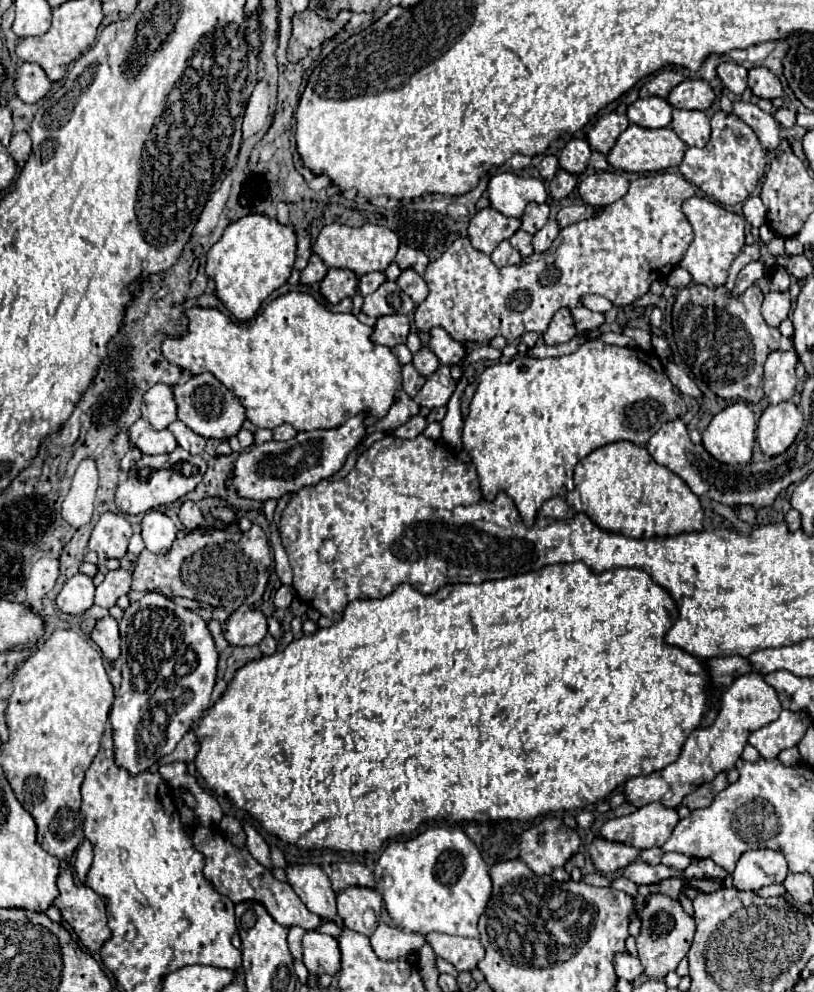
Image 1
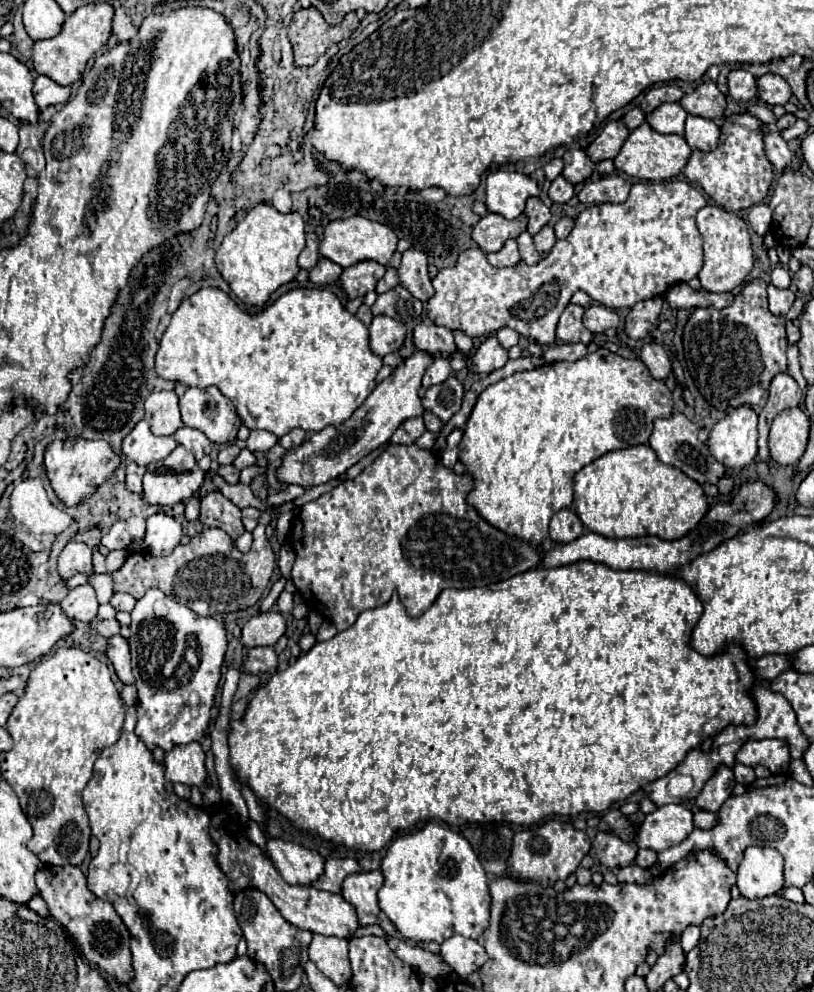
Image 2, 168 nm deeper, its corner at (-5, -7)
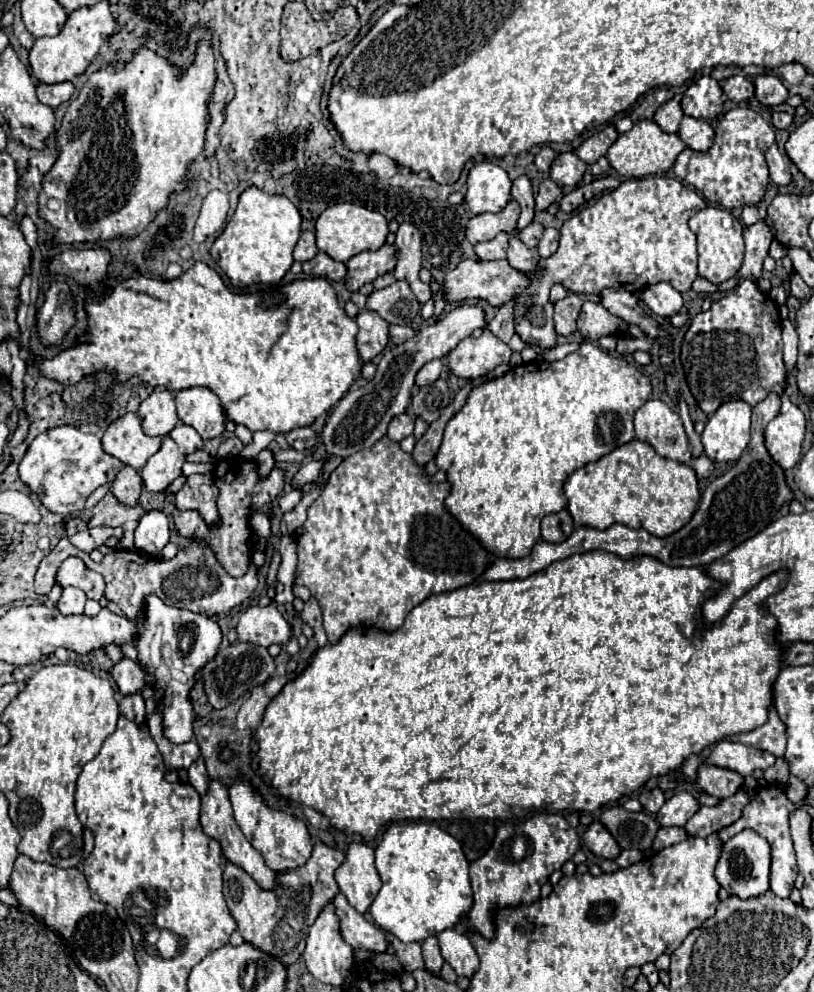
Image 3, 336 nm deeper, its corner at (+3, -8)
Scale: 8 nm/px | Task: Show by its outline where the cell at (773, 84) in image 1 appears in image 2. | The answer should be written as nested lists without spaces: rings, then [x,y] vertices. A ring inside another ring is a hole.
[[[766,73],[758,79],[758,97],[764,99],[768,105],[786,105],[792,97],[792,91],[780,75]]]

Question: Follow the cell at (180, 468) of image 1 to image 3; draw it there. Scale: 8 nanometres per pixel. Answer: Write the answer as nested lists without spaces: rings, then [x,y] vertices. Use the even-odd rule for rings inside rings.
[[[166,436],[162,440],[160,450],[146,462],[140,476],[144,480],[144,488],[150,492],[164,492],[168,484],[182,474],[184,454],[178,450],[176,442]]]

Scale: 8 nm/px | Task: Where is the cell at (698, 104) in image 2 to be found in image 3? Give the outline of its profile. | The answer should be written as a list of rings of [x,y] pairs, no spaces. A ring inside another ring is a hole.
[[[712,76],[696,80],[682,96],[682,110],[686,116],[714,120],[724,108],[724,94]]]

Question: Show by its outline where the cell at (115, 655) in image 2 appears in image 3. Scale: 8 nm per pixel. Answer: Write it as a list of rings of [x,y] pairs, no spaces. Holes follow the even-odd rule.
[[[128,658],[114,664],[112,678],[116,680],[116,684],[118,684],[118,688],[124,696],[126,694],[136,694],[146,686],[146,672],[136,662],[132,662]]]

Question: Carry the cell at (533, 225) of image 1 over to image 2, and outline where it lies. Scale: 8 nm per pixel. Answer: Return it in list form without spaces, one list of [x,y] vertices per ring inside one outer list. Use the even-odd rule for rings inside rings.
[[[538,197],[528,199],[524,213],[528,215],[528,233],[530,235],[536,235],[550,221],[550,209]]]

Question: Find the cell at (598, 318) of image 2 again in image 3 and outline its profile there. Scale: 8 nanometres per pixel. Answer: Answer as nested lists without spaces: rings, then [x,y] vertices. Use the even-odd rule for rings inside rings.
[[[584,302],[580,316],[578,316],[578,330],[586,340],[596,342],[602,336],[626,334],[628,324],[622,318],[610,314],[602,304]]]

